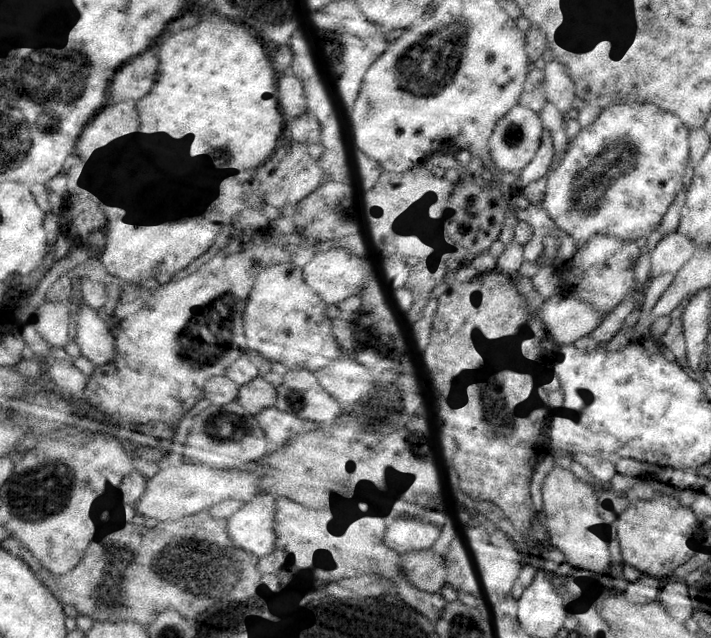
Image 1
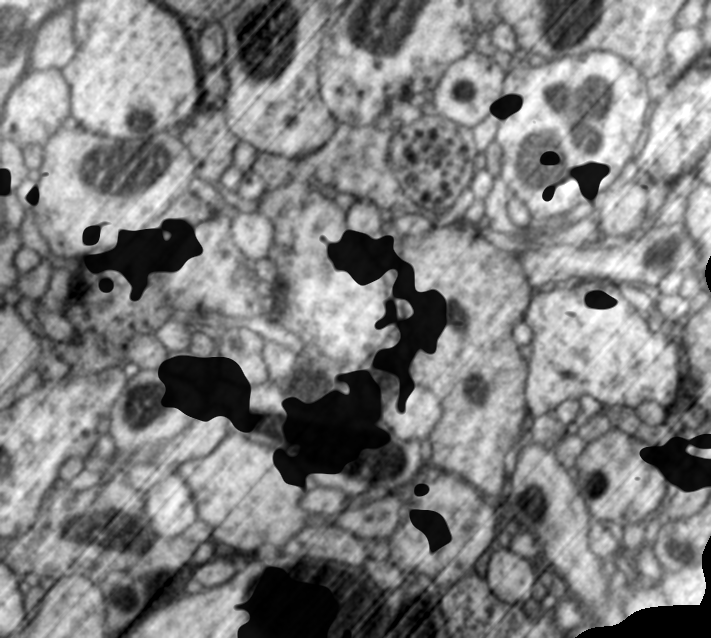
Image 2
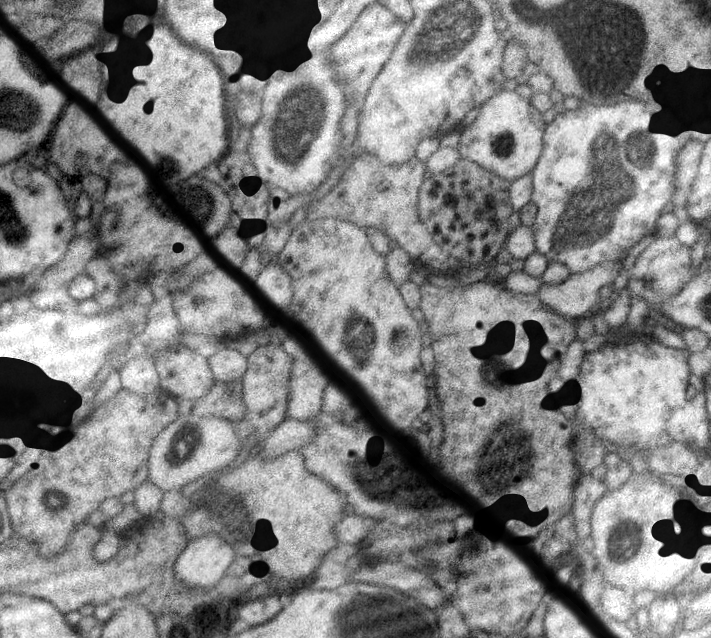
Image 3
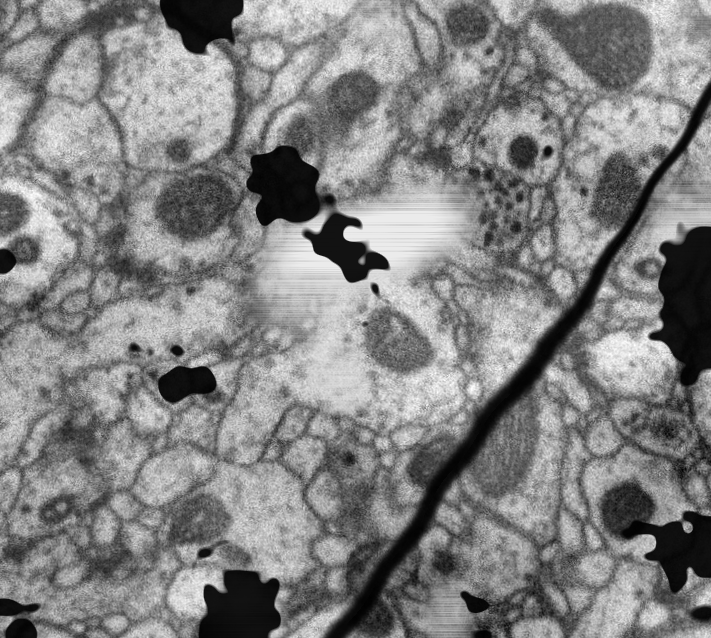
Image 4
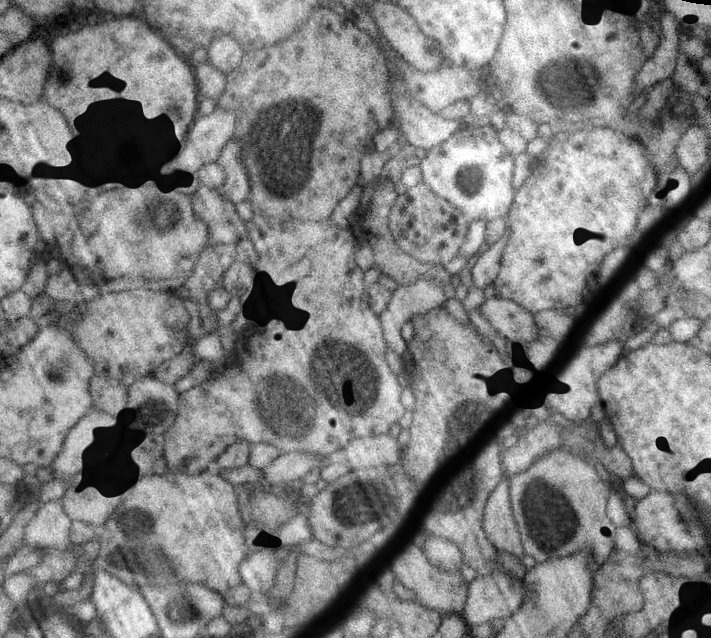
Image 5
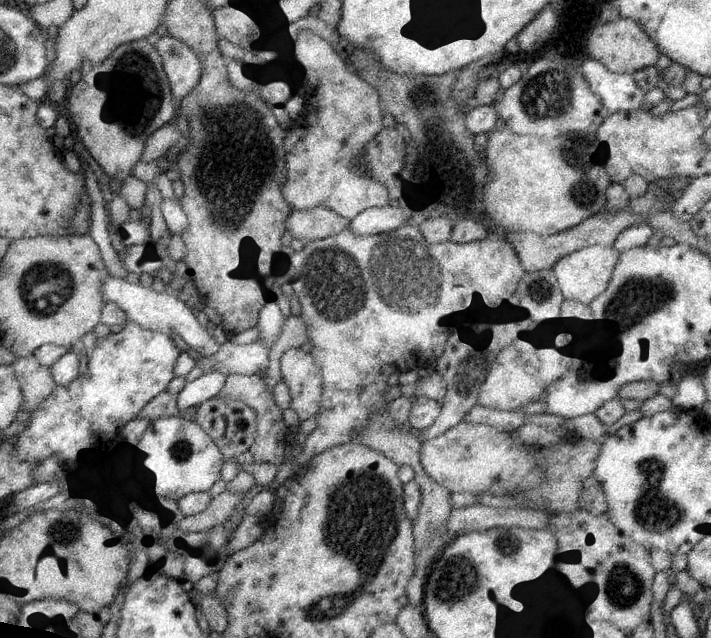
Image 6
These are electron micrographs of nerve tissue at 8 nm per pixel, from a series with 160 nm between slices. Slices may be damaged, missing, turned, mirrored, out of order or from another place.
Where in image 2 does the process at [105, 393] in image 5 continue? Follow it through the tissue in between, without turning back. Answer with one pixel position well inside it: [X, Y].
[148, 351]

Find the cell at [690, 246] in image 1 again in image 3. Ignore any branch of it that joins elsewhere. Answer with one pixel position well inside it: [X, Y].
[662, 269]

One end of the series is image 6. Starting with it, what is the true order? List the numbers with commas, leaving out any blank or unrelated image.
6, 5, 4, 3, 2, 1

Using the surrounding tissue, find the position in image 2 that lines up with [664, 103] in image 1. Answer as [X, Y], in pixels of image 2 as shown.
[623, 52]

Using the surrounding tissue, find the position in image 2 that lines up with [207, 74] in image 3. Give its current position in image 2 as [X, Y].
[165, 24]

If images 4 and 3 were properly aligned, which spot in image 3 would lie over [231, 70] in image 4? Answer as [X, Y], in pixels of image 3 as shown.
[215, 78]

